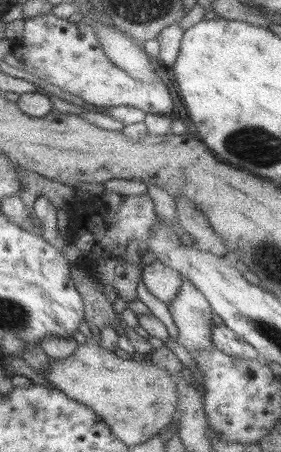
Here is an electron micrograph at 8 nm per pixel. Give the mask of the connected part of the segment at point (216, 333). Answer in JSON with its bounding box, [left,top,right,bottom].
[210,324,260,360]

